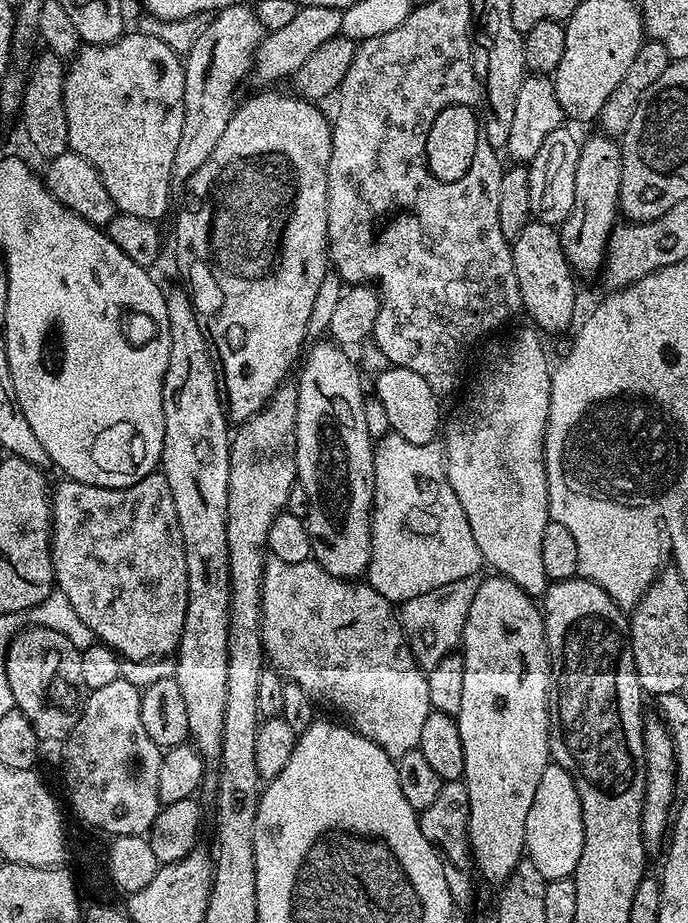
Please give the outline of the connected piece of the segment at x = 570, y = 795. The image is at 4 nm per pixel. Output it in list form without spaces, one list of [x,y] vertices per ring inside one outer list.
[[[549,762],[546,770],[542,770],[542,782],[538,782],[530,815],[526,818],[524,850],[527,859],[538,866],[538,874],[542,874],[544,880],[566,880],[576,871],[583,845],[582,802],[578,798],[574,778],[570,778],[562,766]]]

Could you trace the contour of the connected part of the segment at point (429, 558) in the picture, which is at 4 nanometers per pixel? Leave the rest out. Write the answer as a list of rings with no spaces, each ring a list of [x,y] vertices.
[[[389,431],[374,444],[372,549],[366,583],[382,598],[399,606],[426,590],[476,576],[482,568],[480,551],[470,534],[462,502],[448,481],[444,445],[415,444]]]

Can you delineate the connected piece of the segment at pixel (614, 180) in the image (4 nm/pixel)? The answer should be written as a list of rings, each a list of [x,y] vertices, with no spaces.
[[[595,134],[587,141],[581,143],[578,154],[578,170],[574,170],[574,210],[559,225],[558,231],[562,250],[568,259],[568,265],[572,267],[577,277],[592,276],[601,271],[604,262],[608,258],[608,240],[612,237],[613,228],[617,227],[618,213],[620,212],[620,179],[622,178],[622,154],[619,143],[613,137],[603,134]]]

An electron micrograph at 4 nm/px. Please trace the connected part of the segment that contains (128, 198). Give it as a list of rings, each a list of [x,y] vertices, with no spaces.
[[[139,30],[129,31],[120,37],[115,44],[84,44],[71,57],[64,74],[64,109],[66,110],[66,130],[68,131],[68,147],[77,152],[86,162],[90,162],[98,170],[106,190],[110,190],[110,198],[116,204],[117,213],[134,214],[138,218],[146,218],[157,222],[168,212],[168,195],[171,194],[174,181],[172,179],[172,163],[174,150],[178,150],[178,138],[182,135],[182,118],[184,117],[184,65],[181,57],[166,42],[154,38]]]

